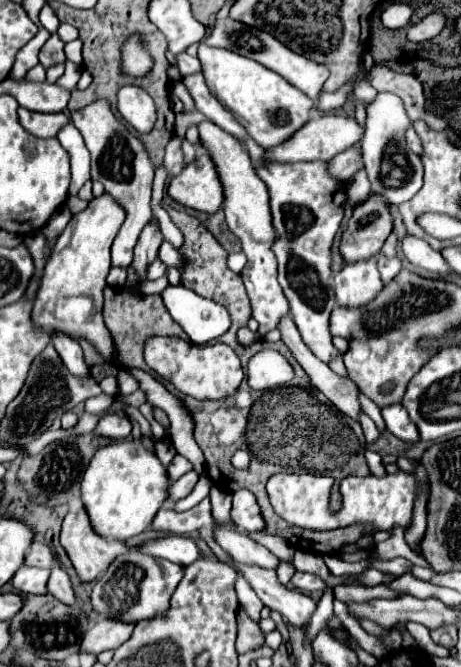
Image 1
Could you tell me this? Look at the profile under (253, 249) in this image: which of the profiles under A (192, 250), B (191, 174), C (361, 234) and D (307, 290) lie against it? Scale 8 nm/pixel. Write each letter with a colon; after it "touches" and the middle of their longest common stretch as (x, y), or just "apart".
A: touches (245, 288)
B: touches (218, 176)
C: apart
D: touches (269, 205)

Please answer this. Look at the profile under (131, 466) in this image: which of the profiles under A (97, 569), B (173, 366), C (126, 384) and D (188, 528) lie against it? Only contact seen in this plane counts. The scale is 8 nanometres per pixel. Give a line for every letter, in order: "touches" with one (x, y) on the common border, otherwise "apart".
A: touches (95, 529)
B: apart
C: apart
D: touches (155, 515)

